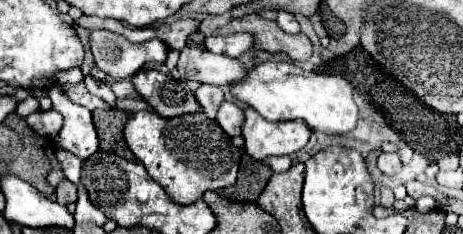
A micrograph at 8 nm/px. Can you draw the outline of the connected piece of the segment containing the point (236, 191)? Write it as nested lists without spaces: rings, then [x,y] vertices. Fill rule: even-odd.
[[[244,154],[242,162],[240,162],[236,184],[218,190],[218,194],[226,196],[230,200],[256,202],[258,196],[262,194],[266,182],[270,180],[270,176],[272,176],[272,170],[268,168],[268,164],[258,162],[258,160],[250,158],[248,154]]]

